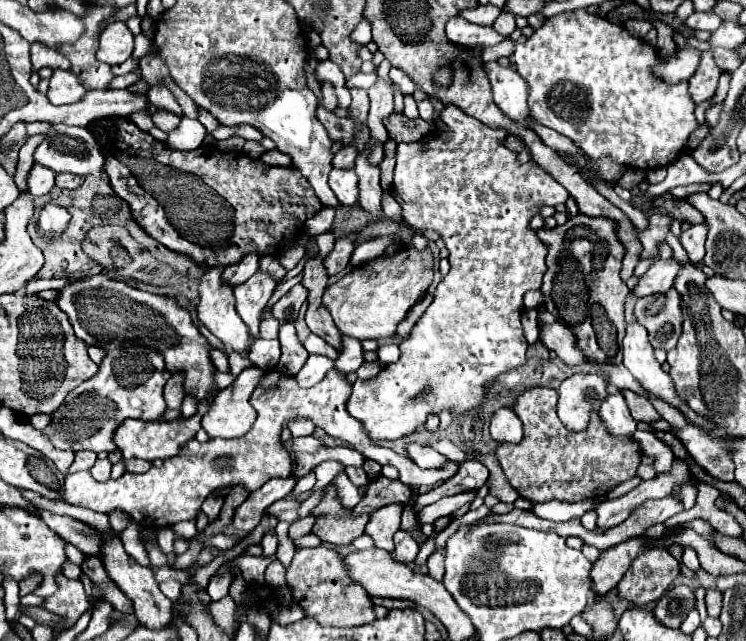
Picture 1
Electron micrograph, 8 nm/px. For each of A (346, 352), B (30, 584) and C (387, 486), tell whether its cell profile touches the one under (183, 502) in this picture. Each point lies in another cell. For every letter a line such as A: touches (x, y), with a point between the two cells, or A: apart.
A: touches (339, 371)
B: apart
C: touches (405, 484)

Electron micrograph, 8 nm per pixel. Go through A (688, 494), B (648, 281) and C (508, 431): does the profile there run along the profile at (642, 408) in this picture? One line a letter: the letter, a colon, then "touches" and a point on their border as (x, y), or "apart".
A: apart
B: apart
C: apart

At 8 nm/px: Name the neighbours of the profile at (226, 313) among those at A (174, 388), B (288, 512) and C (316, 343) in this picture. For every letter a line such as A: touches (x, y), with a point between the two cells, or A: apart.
A: apart
B: apart
C: apart

